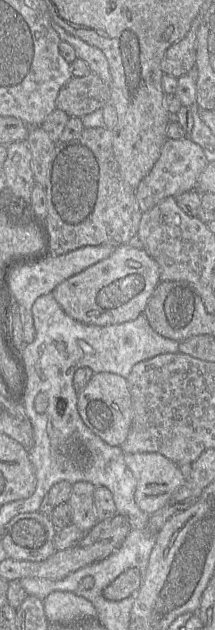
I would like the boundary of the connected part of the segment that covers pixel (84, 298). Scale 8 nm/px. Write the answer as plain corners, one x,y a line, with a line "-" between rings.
122,244
112,254
73,275
51,292
63,311
74,320
108,326
136,319
143,314
154,289
160,282
160,267
140,246

